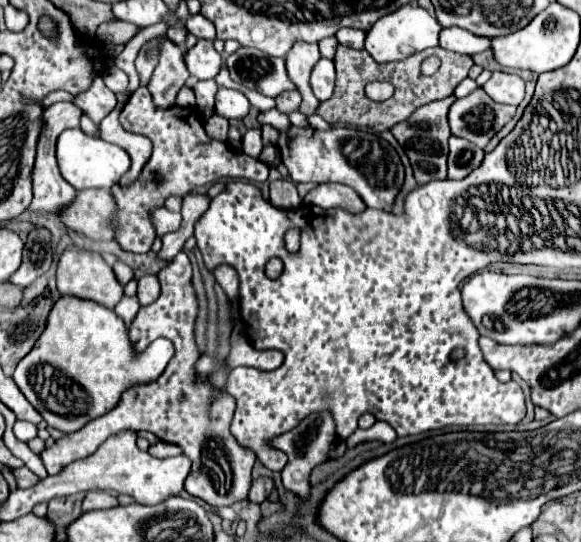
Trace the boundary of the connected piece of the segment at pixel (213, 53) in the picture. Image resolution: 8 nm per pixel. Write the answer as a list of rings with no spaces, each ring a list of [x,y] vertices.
[[[199,40],[187,54],[185,64],[189,68],[189,74],[197,80],[209,80],[215,78],[223,66],[221,54],[213,48],[209,40]]]

